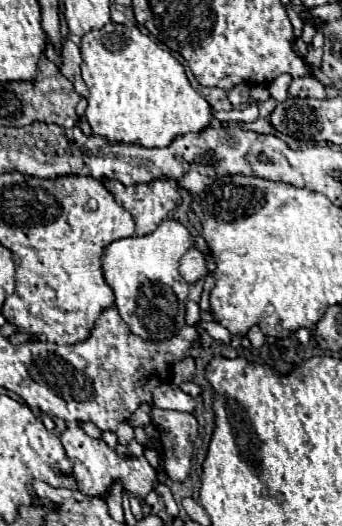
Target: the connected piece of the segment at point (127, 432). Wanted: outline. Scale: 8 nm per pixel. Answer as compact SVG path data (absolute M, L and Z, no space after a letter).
M125 421L119 424L116 434L119 444L127 446L134 438L134 428L132 428L128 422Z

